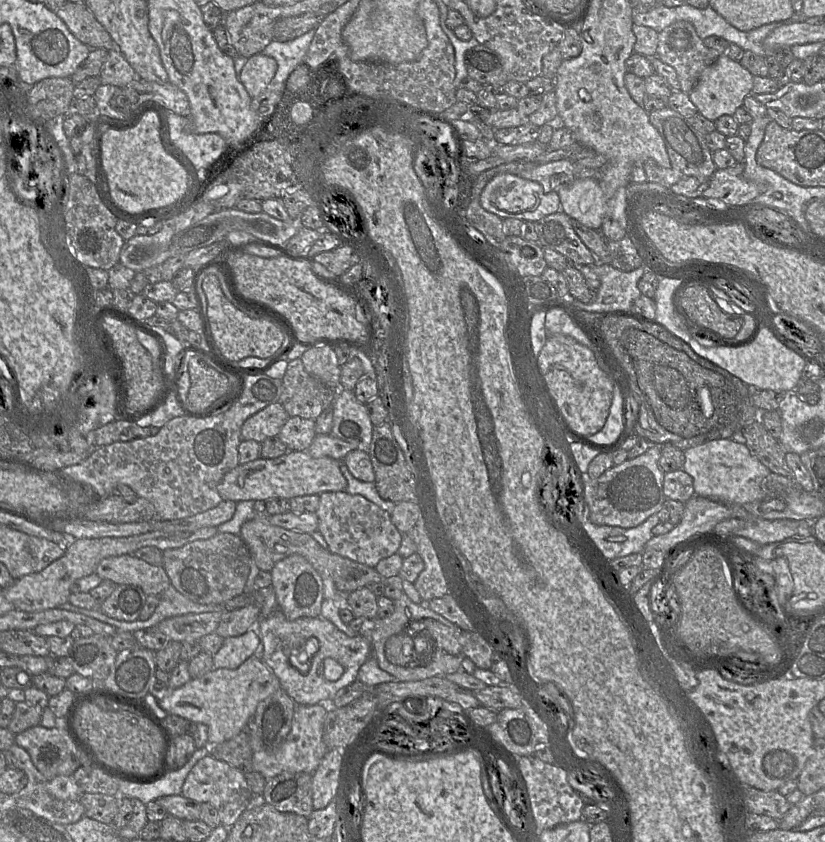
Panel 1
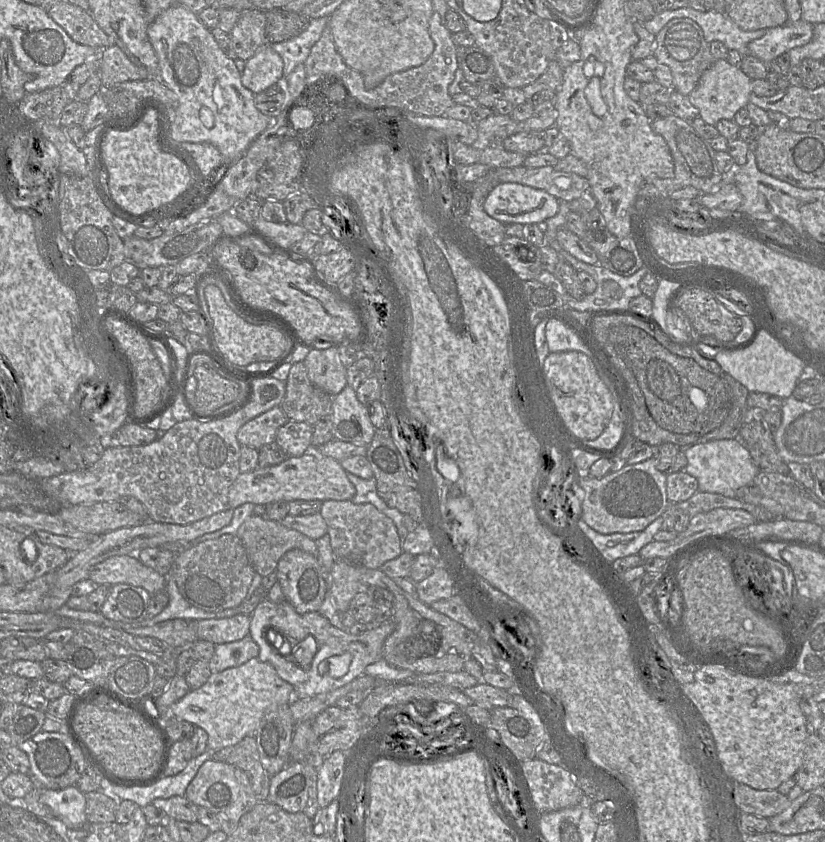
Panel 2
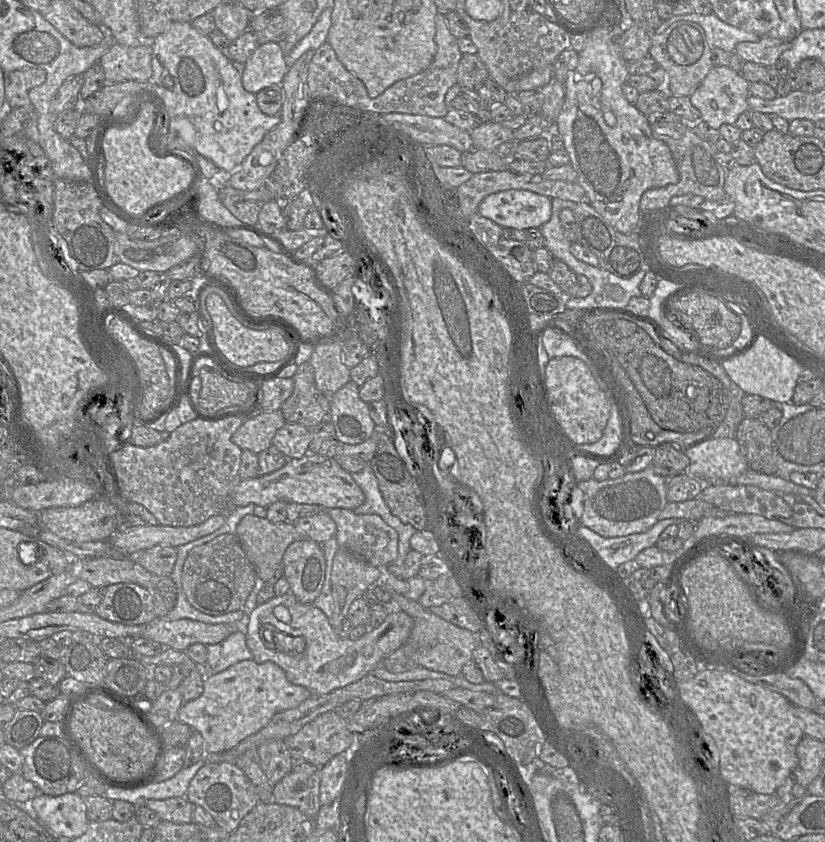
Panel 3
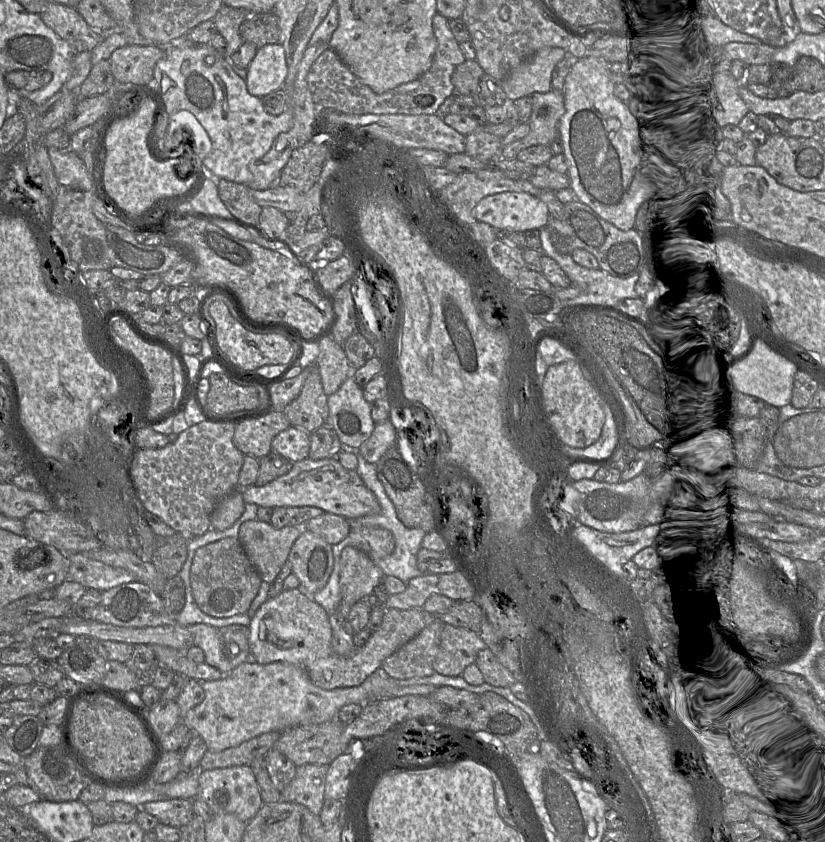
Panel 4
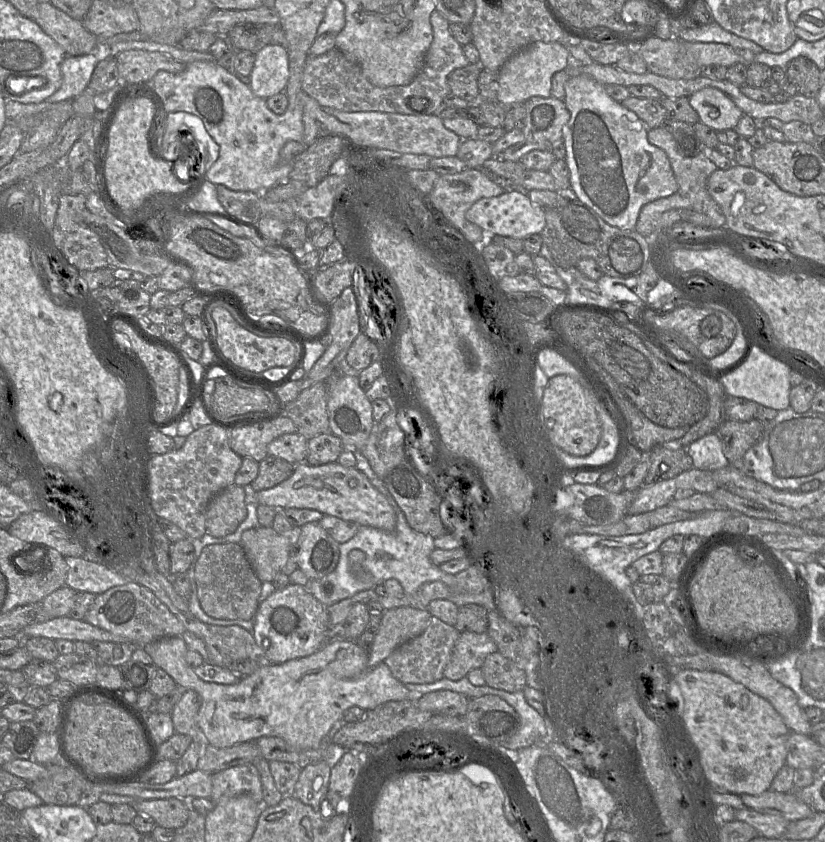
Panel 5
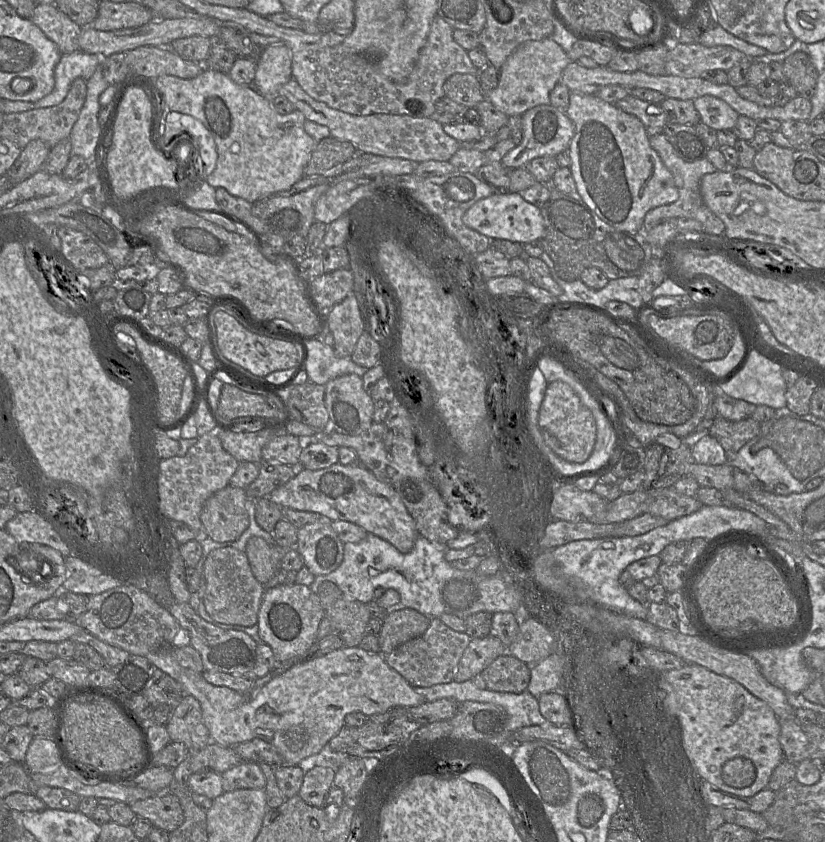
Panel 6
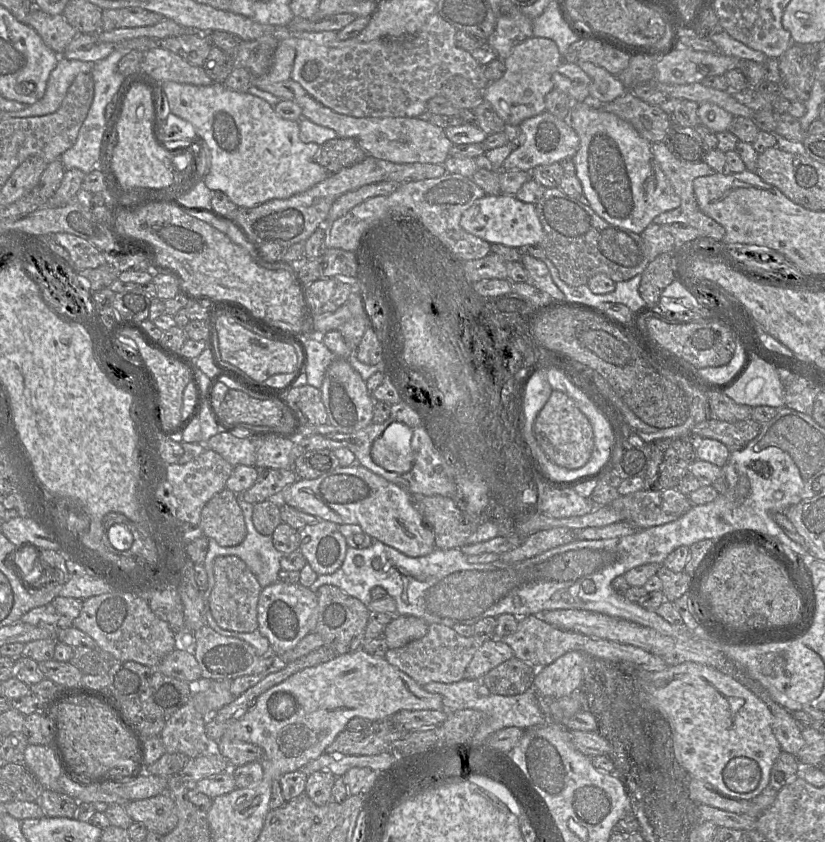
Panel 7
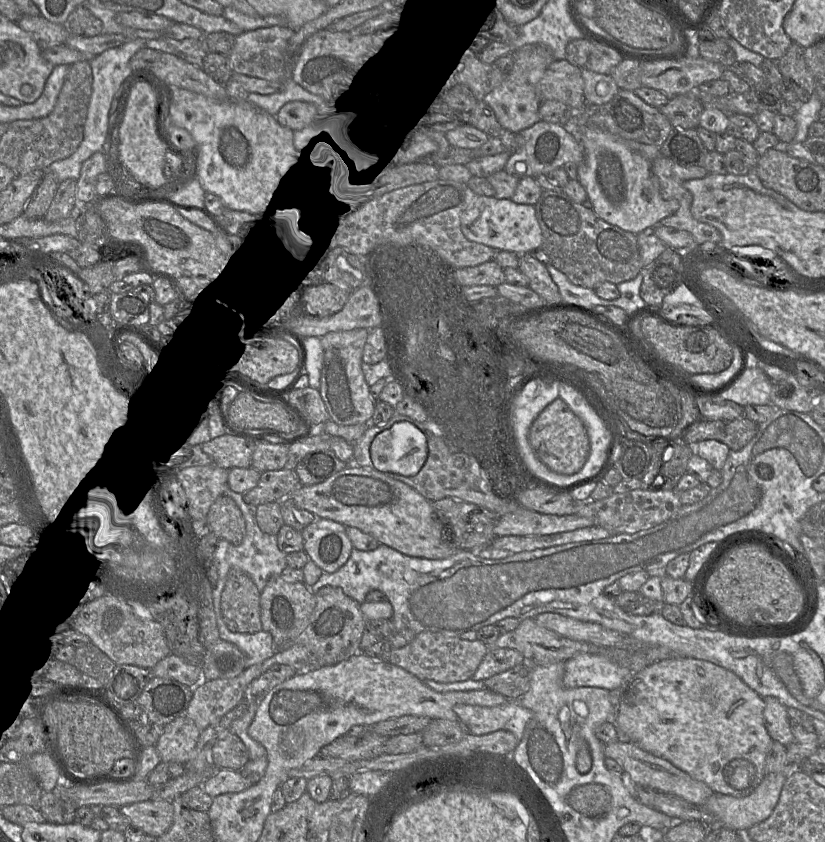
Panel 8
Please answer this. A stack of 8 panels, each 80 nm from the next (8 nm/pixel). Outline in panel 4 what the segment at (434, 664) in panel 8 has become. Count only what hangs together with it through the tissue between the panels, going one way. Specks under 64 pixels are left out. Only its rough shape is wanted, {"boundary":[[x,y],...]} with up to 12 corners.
{"boundary":[[444,623],[428,624],[387,657],[395,679],[429,676]]}

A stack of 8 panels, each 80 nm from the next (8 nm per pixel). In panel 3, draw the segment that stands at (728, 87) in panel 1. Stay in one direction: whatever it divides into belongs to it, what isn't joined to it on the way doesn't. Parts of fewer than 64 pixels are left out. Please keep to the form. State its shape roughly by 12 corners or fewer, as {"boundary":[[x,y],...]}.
{"boundary":[[713,66],[689,96],[700,119],[718,129],[748,108],[750,83]]}

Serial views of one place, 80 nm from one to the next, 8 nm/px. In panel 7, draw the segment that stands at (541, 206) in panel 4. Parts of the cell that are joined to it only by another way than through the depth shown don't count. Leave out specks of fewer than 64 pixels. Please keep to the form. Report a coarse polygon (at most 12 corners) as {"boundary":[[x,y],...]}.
{"boundary":[[485,195],[460,219],[492,244],[526,249],[543,229],[535,204]]}

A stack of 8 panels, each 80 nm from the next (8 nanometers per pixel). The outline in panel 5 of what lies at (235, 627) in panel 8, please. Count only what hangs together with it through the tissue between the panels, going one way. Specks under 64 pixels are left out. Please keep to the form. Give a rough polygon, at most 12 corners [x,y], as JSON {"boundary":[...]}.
{"boundary":[[239,543],[210,544],[196,567],[203,611],[251,620],[262,582]]}

